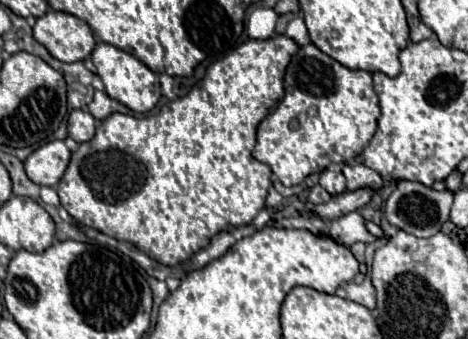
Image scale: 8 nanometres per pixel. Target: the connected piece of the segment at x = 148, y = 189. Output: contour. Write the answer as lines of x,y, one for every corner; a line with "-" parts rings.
274,36
274,38
268,38
268,40
246,40
244,44
240,44
238,48
234,48
228,56
216,60
214,64
210,64
206,68
206,74
204,78
182,98
176,98
176,100
170,100
168,104
164,104
160,108
158,114
152,114
152,116
144,116
144,118
134,118
134,116
128,116
128,114
120,114
120,112
114,112
110,114
108,118
104,118
100,122
100,126
96,128
96,136
84,144
78,146
76,152
72,152
72,158
70,158
70,164
62,176
62,186
58,182
56,186
56,192
60,196
60,204
62,208
74,218
78,220
82,226
86,228
92,228
92,230
98,230
106,236
112,236
116,240
124,240
124,242
130,242
134,244
140,252
144,252
146,256
166,264
166,266
178,266
186,260
190,260
198,250
206,248
210,244
210,238
222,230
232,230
236,226
242,226
242,224
250,224
256,214
264,208
266,204
266,194
268,194
268,188
270,188
270,176
272,176
272,170
258,162
254,156
252,156
252,150
254,150
254,144
256,144
256,128
258,128
258,122
282,100
282,94
284,94
284,88
282,88
282,78
284,78
284,70
290,62
290,58
294,56
294,50
298,50
296,42
290,40
288,36

